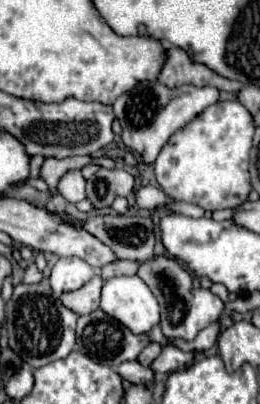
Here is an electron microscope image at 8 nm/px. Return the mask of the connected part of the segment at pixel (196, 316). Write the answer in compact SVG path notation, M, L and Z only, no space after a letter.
M155 256L151 262L145 262L139 266L137 276L145 280L145 284L155 292L155 298L161 306L161 330L167 338L183 338L193 340L199 330L207 328L211 322L219 320L219 314L223 310L223 302L211 294L205 288L193 288L191 286L191 274L185 270L185 266L167 256Z

